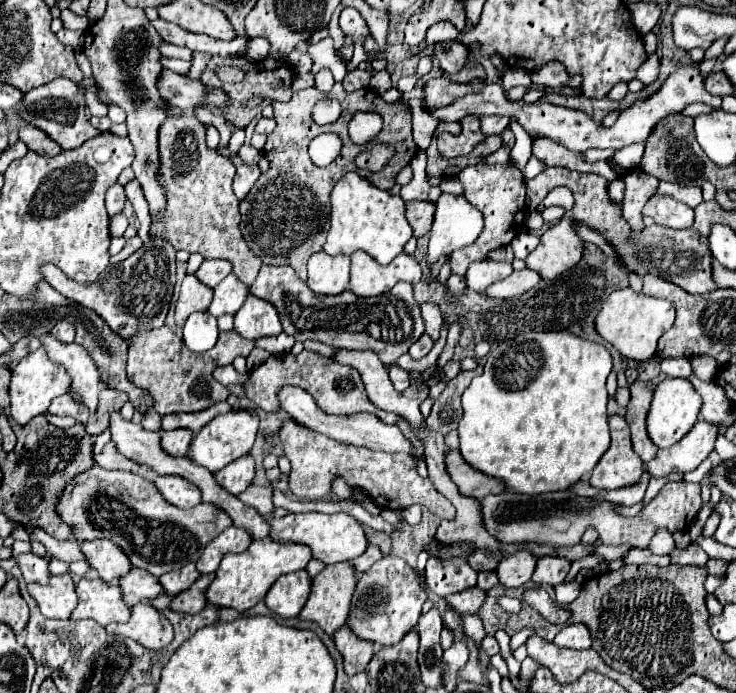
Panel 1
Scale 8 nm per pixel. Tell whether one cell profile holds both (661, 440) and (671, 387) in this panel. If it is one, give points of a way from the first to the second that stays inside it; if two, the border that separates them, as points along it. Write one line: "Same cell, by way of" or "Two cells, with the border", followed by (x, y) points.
Same cell, by way of (659, 415)

